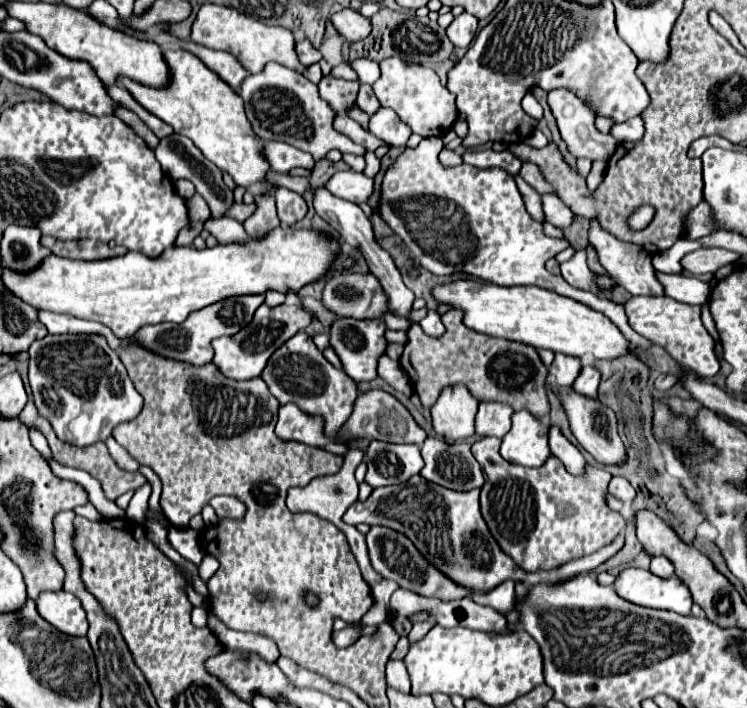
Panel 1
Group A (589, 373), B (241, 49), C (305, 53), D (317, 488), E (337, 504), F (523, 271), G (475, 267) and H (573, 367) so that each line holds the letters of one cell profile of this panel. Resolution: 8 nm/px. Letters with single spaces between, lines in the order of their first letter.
A
B
C
D E
F G
H

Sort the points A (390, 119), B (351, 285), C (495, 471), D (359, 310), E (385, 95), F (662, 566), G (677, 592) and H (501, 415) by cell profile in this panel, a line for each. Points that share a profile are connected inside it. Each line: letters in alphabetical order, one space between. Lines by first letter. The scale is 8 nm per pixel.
A
B D
C
E
F
G
H

